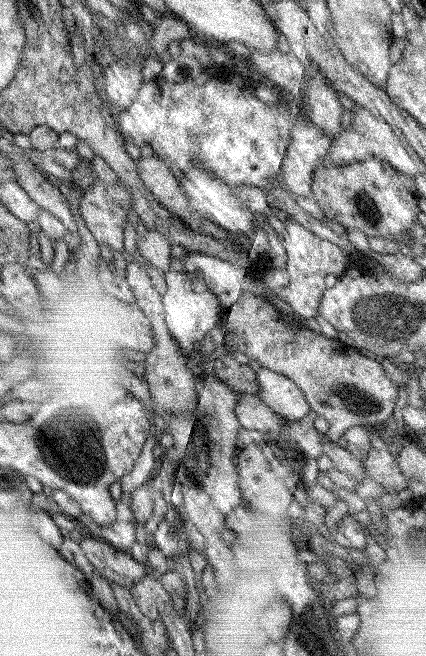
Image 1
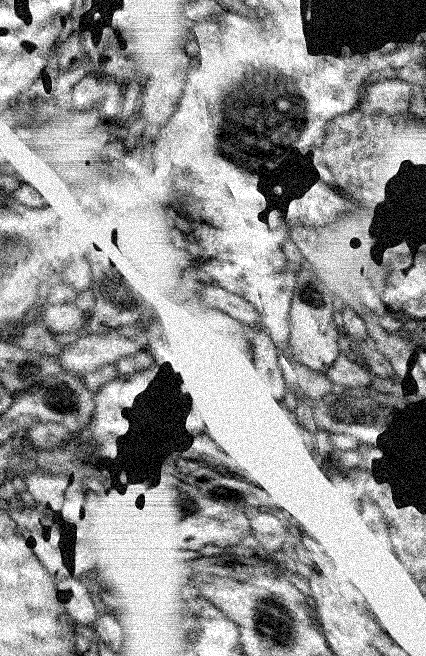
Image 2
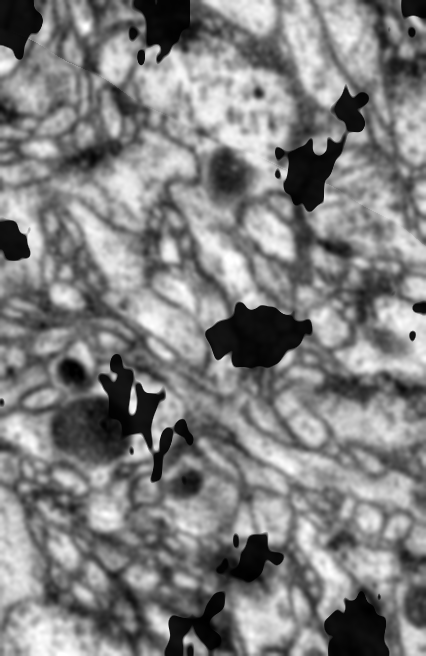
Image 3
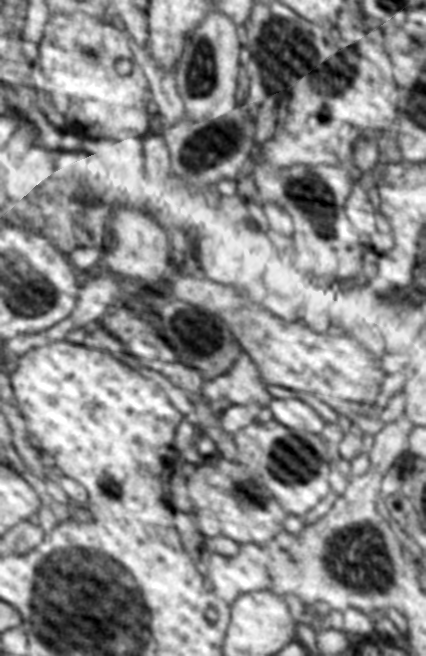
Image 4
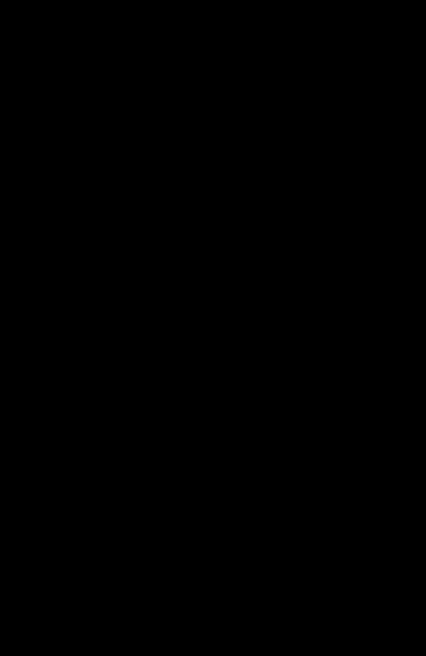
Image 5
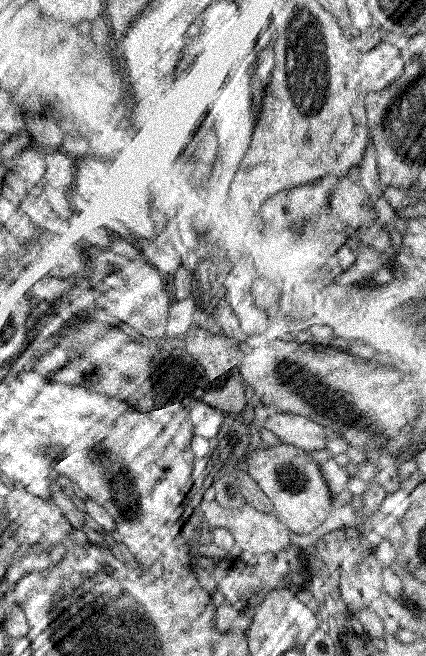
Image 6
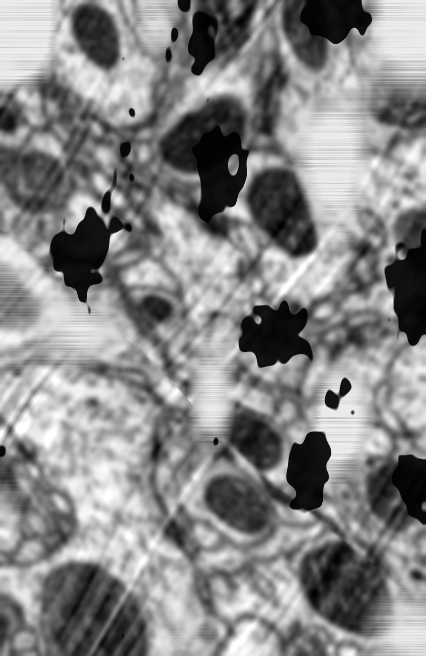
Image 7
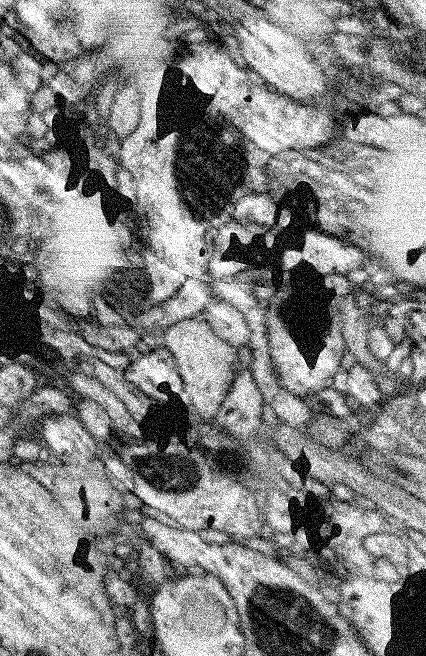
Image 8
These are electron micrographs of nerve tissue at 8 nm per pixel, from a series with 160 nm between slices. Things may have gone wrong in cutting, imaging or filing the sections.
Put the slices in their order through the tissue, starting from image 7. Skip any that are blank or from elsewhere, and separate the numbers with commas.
7, 4, 6, 1, 3, 2, 8

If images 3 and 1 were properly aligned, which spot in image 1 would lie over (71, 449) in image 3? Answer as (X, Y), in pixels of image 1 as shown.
(62, 461)

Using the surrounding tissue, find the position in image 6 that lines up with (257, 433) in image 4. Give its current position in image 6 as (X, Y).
(257, 451)

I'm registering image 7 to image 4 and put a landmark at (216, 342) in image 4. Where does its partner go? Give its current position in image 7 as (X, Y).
(175, 324)

